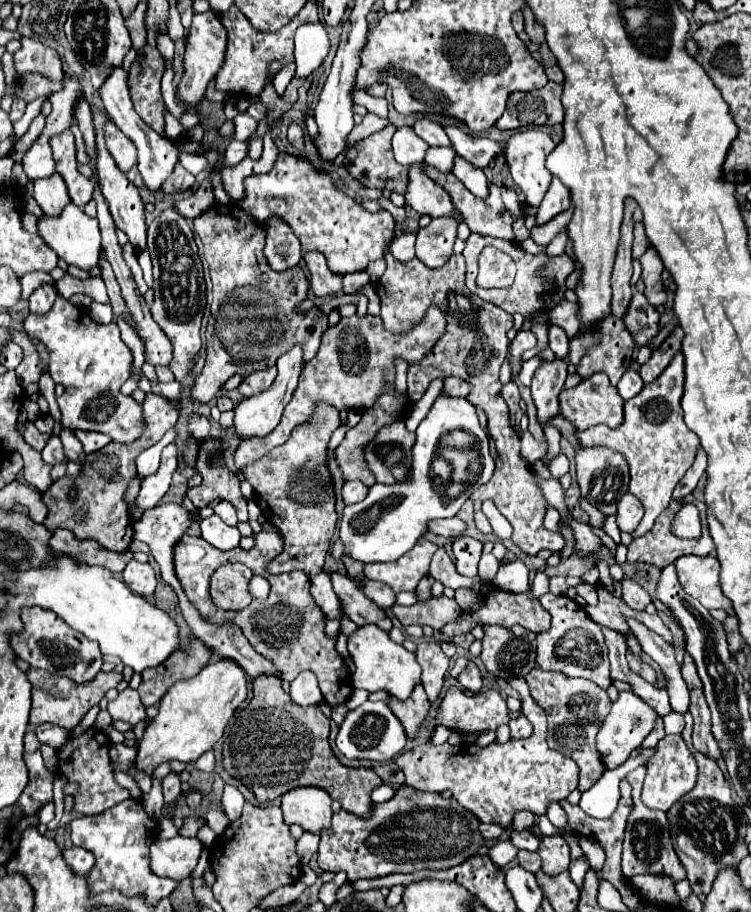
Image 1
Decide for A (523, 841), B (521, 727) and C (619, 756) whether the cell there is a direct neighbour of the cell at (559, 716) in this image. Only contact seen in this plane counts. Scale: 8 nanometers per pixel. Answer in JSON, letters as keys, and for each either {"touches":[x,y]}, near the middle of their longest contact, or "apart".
{"A":"apart","B":"apart","C":{"touches":[596,738]}}

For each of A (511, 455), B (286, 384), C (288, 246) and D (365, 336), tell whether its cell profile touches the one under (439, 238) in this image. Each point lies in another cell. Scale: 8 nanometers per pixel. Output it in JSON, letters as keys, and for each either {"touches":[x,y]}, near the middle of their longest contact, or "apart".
{"A":{"touches":[428,266]},"B":"apart","C":"apart","D":"apart"}

